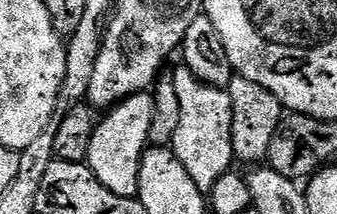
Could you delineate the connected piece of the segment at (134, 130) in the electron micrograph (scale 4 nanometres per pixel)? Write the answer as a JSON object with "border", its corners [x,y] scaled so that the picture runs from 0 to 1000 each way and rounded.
{"border":[[[415,425],[368,463],[315,537],[323,542],[276,598],[258,776],[329,902],[368,921],[404,916],[418,738],[445,682],[439,612],[460,561],[457,449],[442,425]]]}

